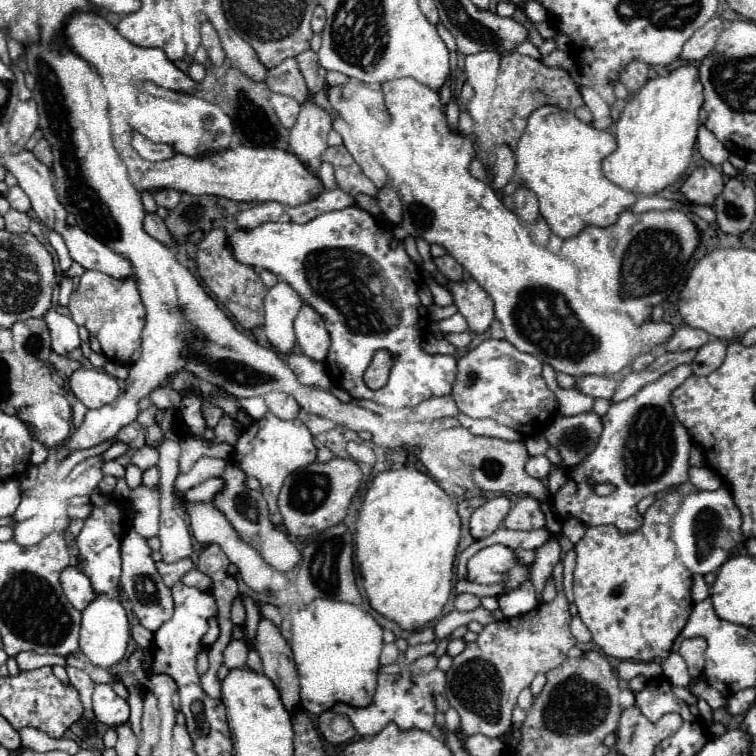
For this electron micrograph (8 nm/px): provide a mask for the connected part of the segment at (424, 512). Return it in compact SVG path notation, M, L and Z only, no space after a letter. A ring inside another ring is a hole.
M404 465L400 469L382 471L372 479L360 498L357 495L353 498L344 521L355 521L354 572L356 577L362 577L361 585L370 599L372 609L410 631L422 629L434 621L442 613L442 607L452 591L452 567L460 541L460 517L444 489L430 475L416 467Z

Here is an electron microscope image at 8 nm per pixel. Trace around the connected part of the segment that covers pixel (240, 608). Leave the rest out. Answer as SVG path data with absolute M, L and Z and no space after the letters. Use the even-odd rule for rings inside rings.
M238 595L232 603L232 623L236 625L244 625L246 613L244 613L244 605L242 605L242 595Z

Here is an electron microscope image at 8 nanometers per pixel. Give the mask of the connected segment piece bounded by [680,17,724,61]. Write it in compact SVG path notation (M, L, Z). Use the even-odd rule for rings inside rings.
M718 17L710 19L704 27L700 27L700 29L686 41L680 57L686 59L686 61L702 61L702 59L704 59L706 55L710 55L710 51L714 49L716 39L718 39L718 35L722 33L722 29L724 29L724 21L722 21L722 19L718 19Z

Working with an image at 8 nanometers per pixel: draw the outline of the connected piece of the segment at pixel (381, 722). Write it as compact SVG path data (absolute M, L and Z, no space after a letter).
M380 673L378 675L378 689L376 689L376 695L374 695L374 701L370 707L364 707L364 709L356 709L356 707L350 707L346 703L336 703L332 707L334 713L340 713L340 715L346 715L356 733L360 737L368 737L368 735L376 735L380 733L390 721L396 723L400 727L400 731L408 731L408 729L422 729L422 731L430 731L434 727L434 715L436 715L436 705L434 705L434 699L430 695L422 695L422 693L414 693L414 683L412 679L408 677L398 677L398 675L386 675L386 673Z

